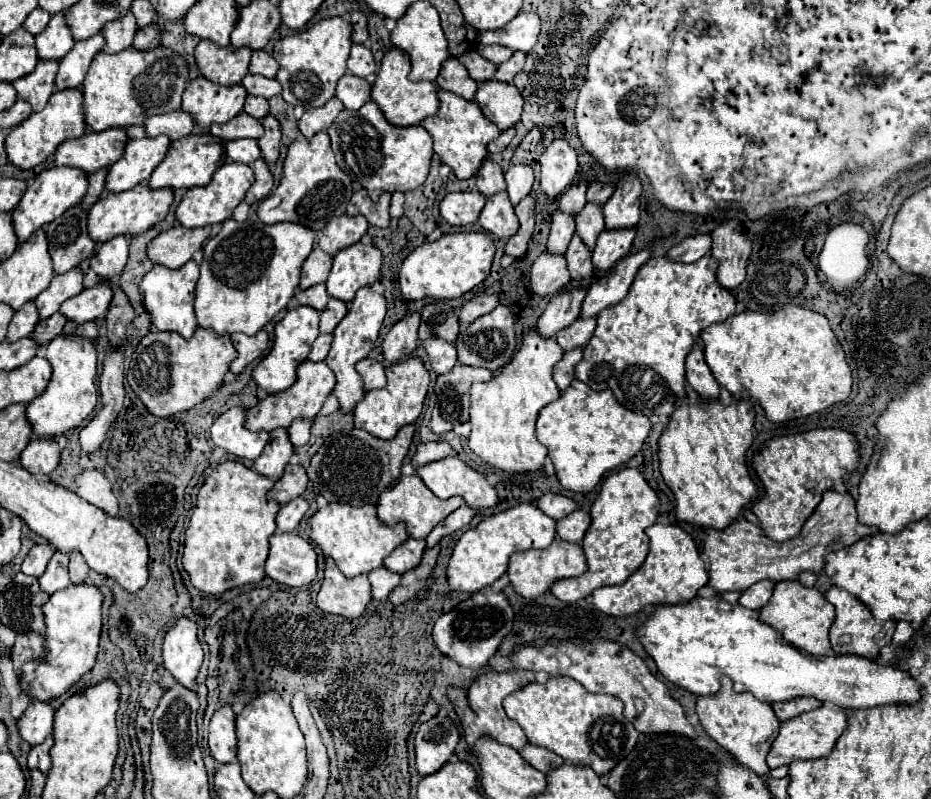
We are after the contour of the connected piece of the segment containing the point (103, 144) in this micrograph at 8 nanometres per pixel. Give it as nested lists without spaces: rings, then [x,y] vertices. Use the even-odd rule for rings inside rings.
[[[107,129],[101,133],[85,133],[79,139],[61,143],[53,153],[53,165],[77,167],[85,173],[111,167],[125,151],[127,135],[123,129]]]

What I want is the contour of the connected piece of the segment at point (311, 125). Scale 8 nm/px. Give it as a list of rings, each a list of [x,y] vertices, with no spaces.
[[[333,97],[331,101],[327,101],[323,107],[317,109],[307,109],[299,121],[299,131],[309,139],[319,131],[327,131],[333,123],[333,119],[337,117],[337,113],[343,109],[343,103]]]

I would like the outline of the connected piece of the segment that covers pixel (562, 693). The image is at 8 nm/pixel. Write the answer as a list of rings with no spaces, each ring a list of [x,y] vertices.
[[[549,677],[547,683],[529,683],[527,687],[523,687],[523,691],[511,693],[505,699],[503,707],[505,707],[507,715],[523,727],[529,743],[545,747],[545,749],[561,755],[565,761],[589,765],[597,775],[607,775],[637,745],[639,733],[625,719],[623,703],[617,697],[611,697],[611,695],[589,693],[579,681],[575,681],[571,677]]]

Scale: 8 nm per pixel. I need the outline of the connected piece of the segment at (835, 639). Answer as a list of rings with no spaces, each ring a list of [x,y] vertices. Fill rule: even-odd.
[[[835,585],[825,593],[825,599],[829,603],[833,603],[833,607],[835,607],[835,621],[833,621],[831,631],[829,631],[833,653],[873,657],[873,655],[879,653],[881,647],[891,643],[891,637],[893,637],[893,631],[895,631],[895,621],[877,621],[873,617],[873,613],[867,609],[865,603],[861,603],[849,591],[839,589]]]

